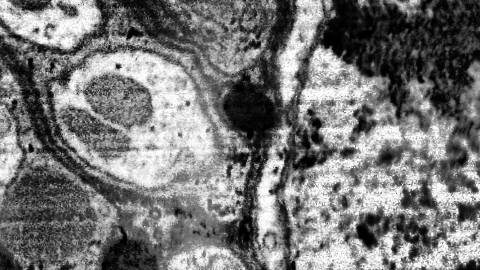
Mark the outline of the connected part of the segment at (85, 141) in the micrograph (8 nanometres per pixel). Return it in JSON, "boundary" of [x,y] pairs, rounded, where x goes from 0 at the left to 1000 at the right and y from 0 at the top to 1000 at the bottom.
{"boundary":[[[271,178],[196,193],[167,244],[154,244],[138,281],[104,296],[100,341],[121,504],[183,615],[213,630],[242,667],[271,674],[300,704],[350,696],[375,674],[375,644],[413,615],[446,615],[454,600],[450,489],[433,422],[425,415],[404,296],[375,237],[325,193]]]}

